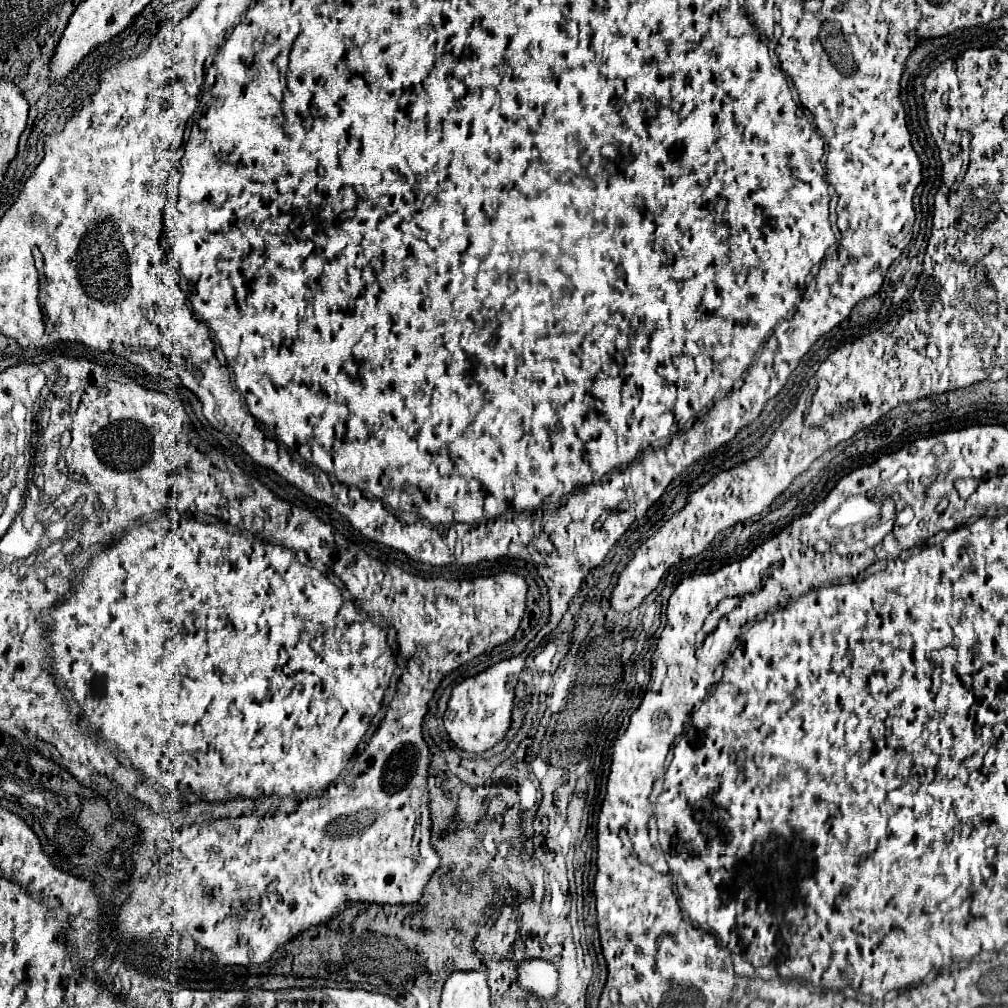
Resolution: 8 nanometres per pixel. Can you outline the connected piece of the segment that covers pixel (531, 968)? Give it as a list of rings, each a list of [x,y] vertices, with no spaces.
[[[523,959],[519,963],[519,983],[523,989],[537,995],[537,1001],[547,1003],[559,991],[559,969],[547,959]]]

